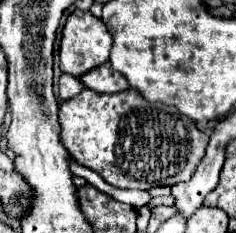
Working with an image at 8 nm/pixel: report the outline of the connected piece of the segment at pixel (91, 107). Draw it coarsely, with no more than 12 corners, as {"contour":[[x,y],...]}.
{"contour":[[136,89],[60,105],[72,159],[118,189],[188,181],[208,135]]}

